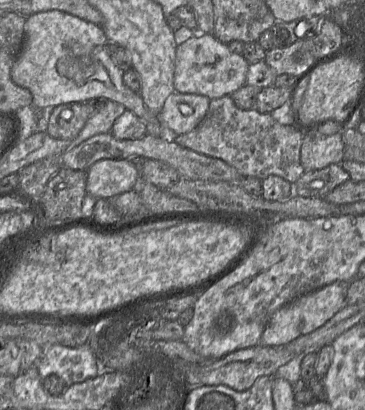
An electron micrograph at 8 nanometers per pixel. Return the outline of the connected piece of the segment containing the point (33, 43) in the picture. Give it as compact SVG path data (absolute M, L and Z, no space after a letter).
M49 10L31 14L25 21L22 48L11 67L11 79L16 85L30 91L32 106L36 109L111 100L137 116L145 124L148 135L164 137L165 129L158 114L151 112L141 96L124 85L123 72L109 55L108 42L100 25L66 12Z

